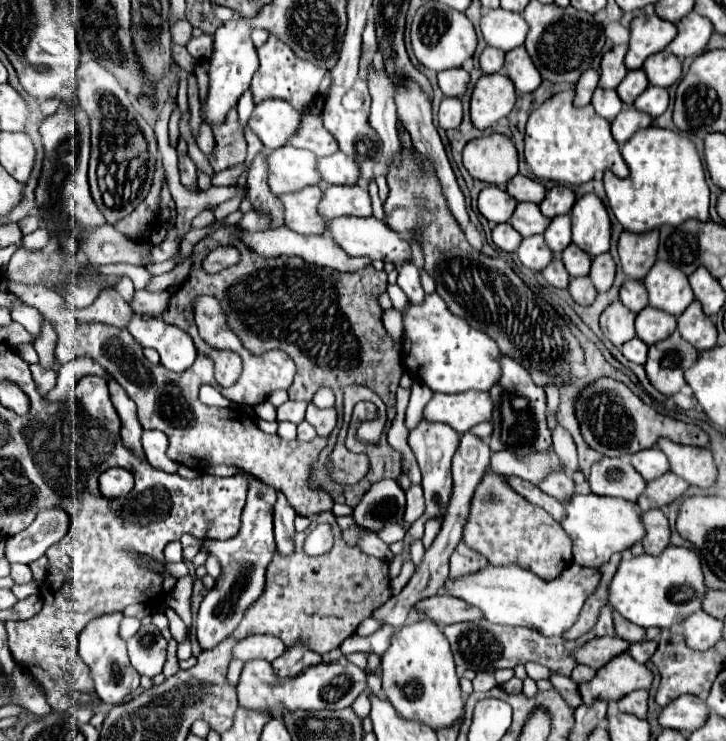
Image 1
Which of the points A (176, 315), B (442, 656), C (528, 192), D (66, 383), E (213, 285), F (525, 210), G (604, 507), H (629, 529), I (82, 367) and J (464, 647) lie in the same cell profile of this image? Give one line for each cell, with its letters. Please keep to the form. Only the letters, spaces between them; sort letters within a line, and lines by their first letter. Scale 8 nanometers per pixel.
A E
B
C
D I
F
G H
J

